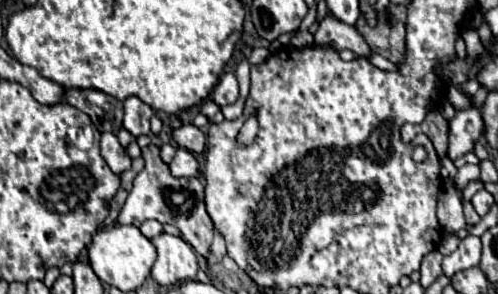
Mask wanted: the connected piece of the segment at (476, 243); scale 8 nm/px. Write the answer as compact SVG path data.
M467 236L461 240L459 248L443 258L443 274L447 278L453 278L453 274L479 266L481 260L481 240L477 236Z

